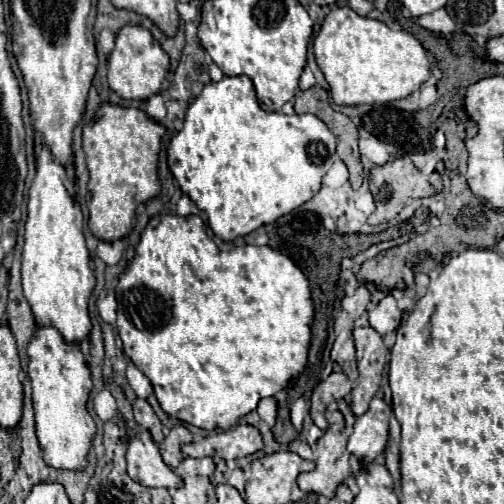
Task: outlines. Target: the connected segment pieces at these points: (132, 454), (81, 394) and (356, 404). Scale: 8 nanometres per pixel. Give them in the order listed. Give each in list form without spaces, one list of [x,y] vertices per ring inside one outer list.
[[[142,430],[128,446],[126,452],[128,476],[142,486],[150,488],[180,488],[182,480],[168,468],[160,456],[158,446],[154,444],[148,430]]]
[[[36,328],[34,340],[28,346],[28,356],[36,436],[44,464],[58,470],[84,470],[96,434],[96,424],[86,408],[92,392],[92,378],[80,346],[66,344],[54,328]]]
[[[372,326],[354,328],[354,342],[356,342],[360,378],[352,388],[350,396],[352,396],[352,412],[360,416],[368,410],[372,396],[380,388],[380,378],[386,366],[388,348],[384,346],[382,336]]]

